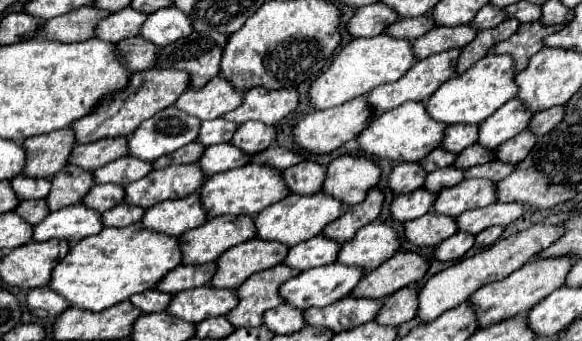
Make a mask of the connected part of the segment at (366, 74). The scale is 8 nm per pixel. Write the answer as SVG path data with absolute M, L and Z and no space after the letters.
M386 34L372 38L354 38L344 48L340 48L334 56L336 58L332 60L332 64L318 78L314 78L314 82L308 88L308 100L318 110L340 106L346 100L358 98L374 90L380 84L394 82L416 62L416 58L412 58L408 40L388 38Z

